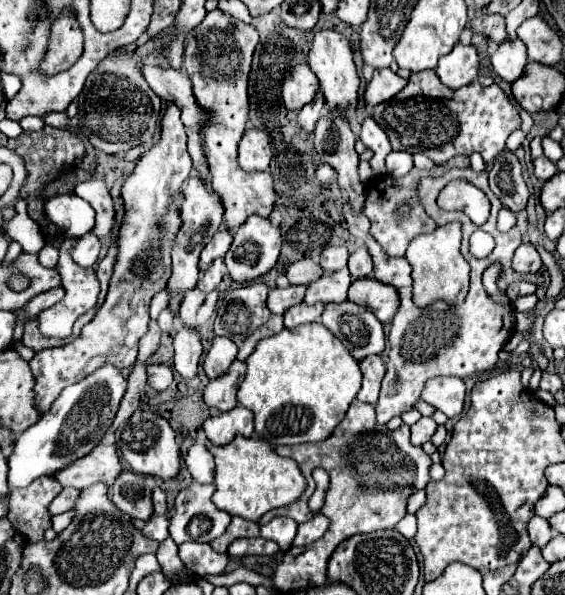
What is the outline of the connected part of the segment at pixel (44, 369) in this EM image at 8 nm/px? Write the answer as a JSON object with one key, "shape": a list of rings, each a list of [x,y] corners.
{"shape":[[[169,101],[161,119],[159,143],[141,155],[135,171],[123,183],[121,195],[125,201],[125,217],[119,229],[119,255],[107,301],[101,305],[95,319],[83,327],[81,337],[69,345],[35,353],[29,361],[35,379],[35,407],[39,413],[45,413],[51,407],[51,401],[55,401],[67,385],[81,381],[99,365],[111,361],[113,365],[119,365],[119,369],[125,369],[137,359],[137,343],[149,327],[149,301],[157,291],[165,289],[167,273],[171,273],[171,245],[179,231],[175,197],[191,171],[187,133],[179,115],[179,107]]]}

